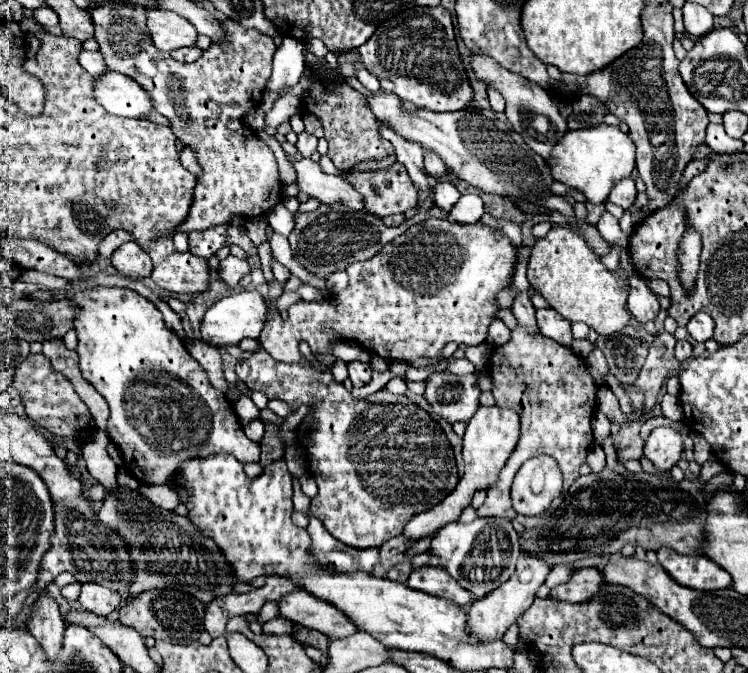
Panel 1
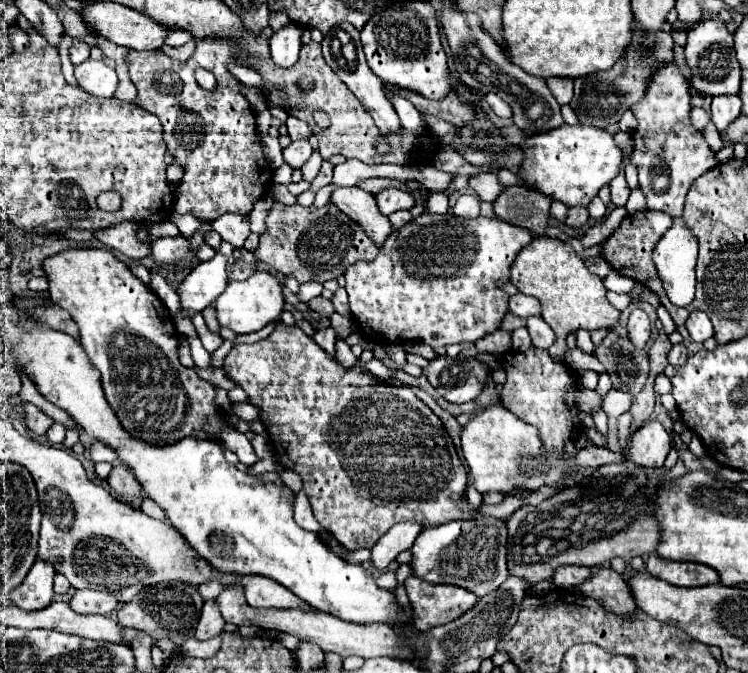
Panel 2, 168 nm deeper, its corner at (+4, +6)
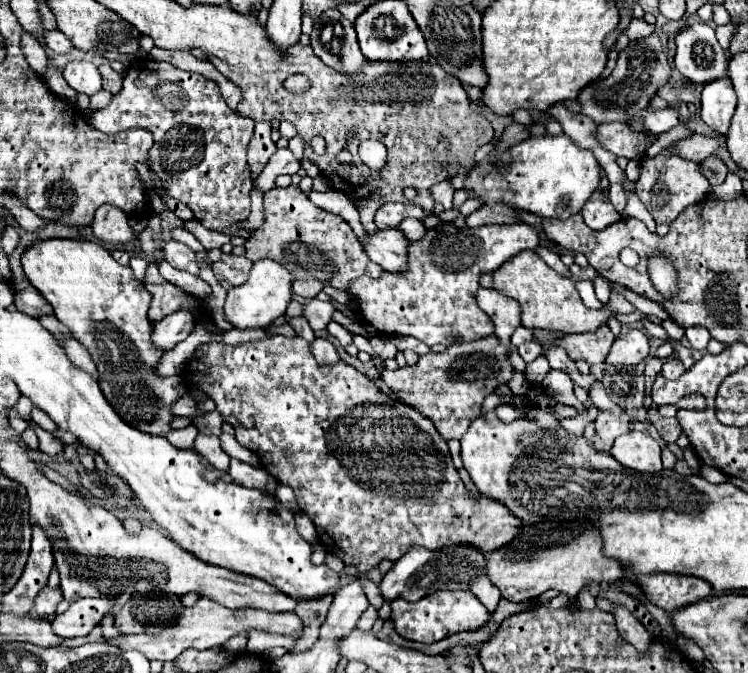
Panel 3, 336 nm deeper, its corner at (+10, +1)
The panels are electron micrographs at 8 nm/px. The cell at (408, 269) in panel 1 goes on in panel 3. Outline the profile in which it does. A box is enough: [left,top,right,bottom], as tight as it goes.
[348,223,540,345]

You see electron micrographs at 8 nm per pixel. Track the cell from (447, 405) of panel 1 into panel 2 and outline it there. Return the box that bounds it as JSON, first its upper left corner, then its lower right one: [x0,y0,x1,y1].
[424,356,488,404]

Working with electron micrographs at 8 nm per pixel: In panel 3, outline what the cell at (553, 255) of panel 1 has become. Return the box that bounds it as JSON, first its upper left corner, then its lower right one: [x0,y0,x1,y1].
[492,251,636,333]

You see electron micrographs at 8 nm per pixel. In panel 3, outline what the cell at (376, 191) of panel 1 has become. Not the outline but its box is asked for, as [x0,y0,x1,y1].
[374,203,426,229]

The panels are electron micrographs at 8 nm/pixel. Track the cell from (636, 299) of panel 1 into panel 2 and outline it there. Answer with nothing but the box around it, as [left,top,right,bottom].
[628,308,652,348]

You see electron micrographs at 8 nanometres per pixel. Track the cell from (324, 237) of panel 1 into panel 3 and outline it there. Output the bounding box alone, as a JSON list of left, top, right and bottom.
[244,185,384,299]

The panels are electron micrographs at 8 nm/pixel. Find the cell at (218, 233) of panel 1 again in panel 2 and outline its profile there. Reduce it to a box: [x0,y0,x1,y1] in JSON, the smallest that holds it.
[170,214,204,238]

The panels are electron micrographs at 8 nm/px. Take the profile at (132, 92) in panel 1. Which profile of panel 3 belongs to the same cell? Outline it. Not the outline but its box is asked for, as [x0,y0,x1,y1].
[62,61,102,95]

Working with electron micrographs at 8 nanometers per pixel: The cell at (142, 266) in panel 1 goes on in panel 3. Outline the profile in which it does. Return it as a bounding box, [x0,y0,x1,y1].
[92,205,136,245]

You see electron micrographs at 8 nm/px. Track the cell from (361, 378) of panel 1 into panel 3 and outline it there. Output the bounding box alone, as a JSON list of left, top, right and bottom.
[310,339,340,363]

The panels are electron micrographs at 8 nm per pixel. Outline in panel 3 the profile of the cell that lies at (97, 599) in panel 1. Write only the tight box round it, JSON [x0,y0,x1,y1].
[52,599,112,637]

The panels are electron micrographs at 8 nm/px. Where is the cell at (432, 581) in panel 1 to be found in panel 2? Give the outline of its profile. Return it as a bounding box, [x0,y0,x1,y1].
[404,574,478,630]

